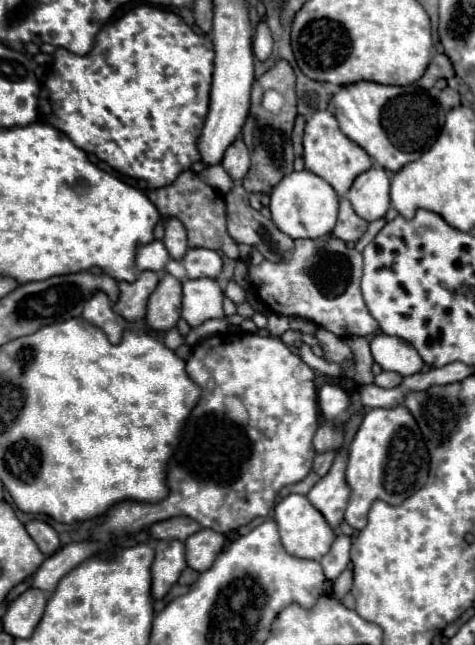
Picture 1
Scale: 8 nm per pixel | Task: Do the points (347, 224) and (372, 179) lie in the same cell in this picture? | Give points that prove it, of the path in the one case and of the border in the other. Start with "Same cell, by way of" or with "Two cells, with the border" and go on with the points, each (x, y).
Two cells, with the border (345, 197), (351, 203), (353, 210), (355, 210), (355, 212), (361, 218), (363, 218), (363, 220), (367, 220), (367, 222), (370, 223)

